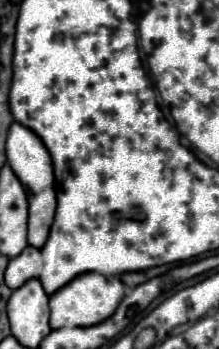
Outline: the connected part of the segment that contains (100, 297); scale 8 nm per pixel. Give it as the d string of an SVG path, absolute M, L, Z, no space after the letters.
M83 273L49 297L51 327L53 329L89 327L101 323L103 319L109 319L115 313L123 295L125 295L125 287L119 277L107 277L101 273Z

